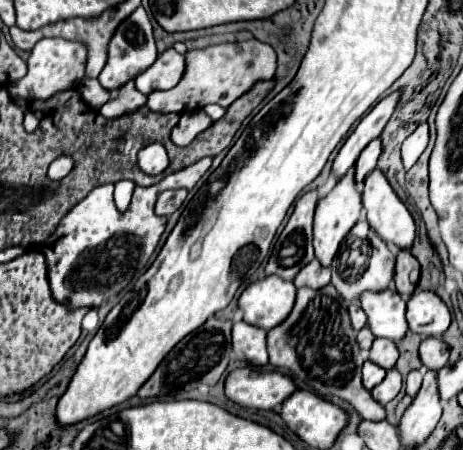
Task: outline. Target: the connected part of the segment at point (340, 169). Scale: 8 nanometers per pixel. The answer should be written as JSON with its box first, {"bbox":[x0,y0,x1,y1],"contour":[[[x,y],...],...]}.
{"bbox":[333,90,401,180],"contour":[[[401,90],[391,92],[389,96],[381,98],[357,124],[357,128],[351,132],[351,136],[345,140],[345,144],[341,146],[335,162],[333,162],[333,172],[337,176],[337,180],[349,170],[349,166],[355,164],[355,160],[359,158],[359,152],[373,140],[379,138],[385,124],[389,122],[397,102],[401,98]]]}

